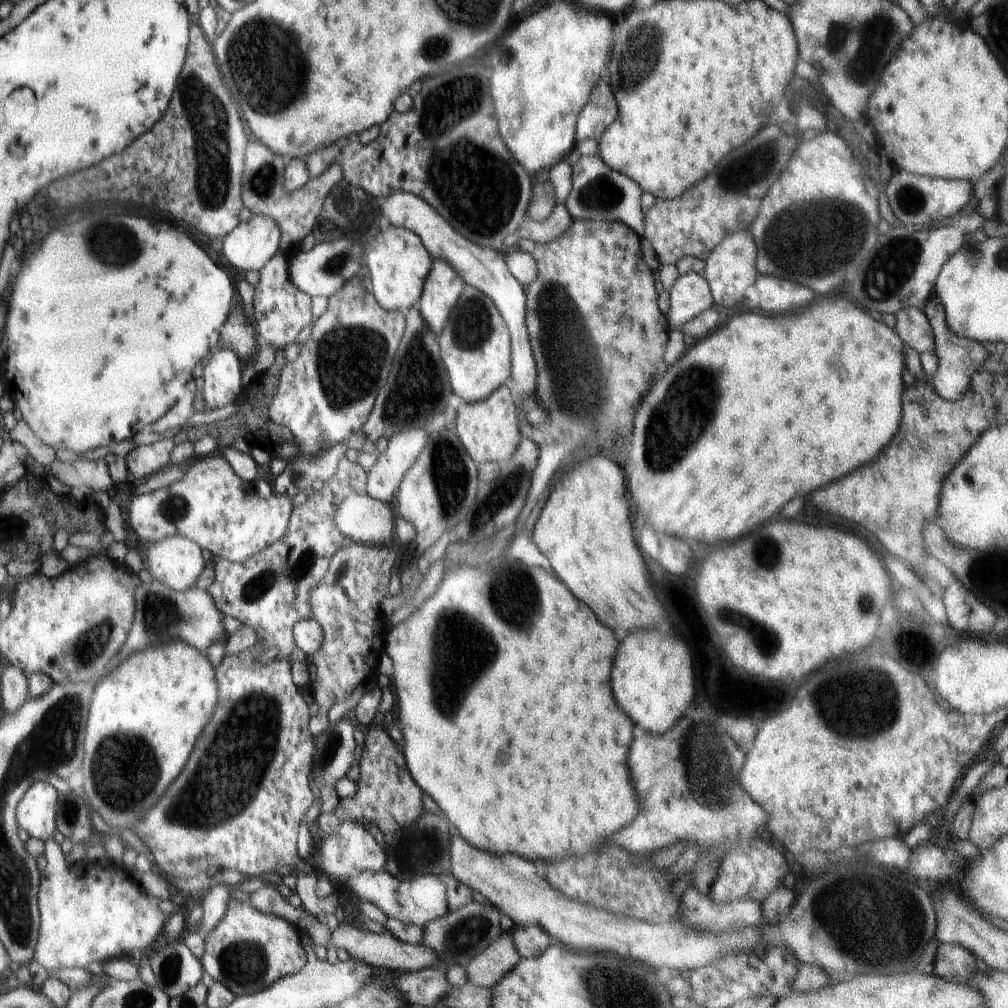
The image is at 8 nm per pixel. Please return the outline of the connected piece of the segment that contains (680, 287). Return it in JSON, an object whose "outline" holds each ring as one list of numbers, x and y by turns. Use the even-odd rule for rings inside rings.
{"outline":[[696,273,679,275,669,292,667,312,670,330,681,330,700,313,715,307,705,277]]}

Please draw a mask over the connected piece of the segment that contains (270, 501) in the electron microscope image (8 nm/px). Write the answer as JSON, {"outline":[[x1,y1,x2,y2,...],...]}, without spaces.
{"outline":[[213,453,205,457,196,457,179,481,163,489,134,497,130,504,129,516,131,526,138,534,142,551,167,536,182,535,191,538,202,550,208,550,218,559,239,563,272,546,285,535,293,508,294,504,288,495,272,492,266,498,261,497,254,483,243,481,228,462]]}

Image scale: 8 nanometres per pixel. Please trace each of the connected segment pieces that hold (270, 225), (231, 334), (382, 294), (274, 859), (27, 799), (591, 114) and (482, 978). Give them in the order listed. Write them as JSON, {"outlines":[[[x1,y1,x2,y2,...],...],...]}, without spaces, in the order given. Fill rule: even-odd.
{"outlines":[[[254,215,247,222,240,221,238,226,222,240,222,252,228,262,240,272,258,271,277,253,281,234,275,220,262,215]],[[239,304,230,309,220,336,220,345,232,349,244,364,254,358,258,346,255,326,254,323,253,326,246,324,246,317],[229,343,232,346,229,346]],[[391,227,380,233,365,254,365,264,370,270,372,294,377,303,387,311,398,311,405,317,418,304,425,279,429,275,433,258,426,250,421,238,404,227]],[[252,648,236,654,225,653,220,665,215,668,215,677,218,685,218,702,208,726,204,728,204,732,200,734,200,740,196,740,194,750,184,766,184,770,180,772,182,776,176,778,176,782,172,782,172,786,168,786,168,790,162,794,162,798,156,802,156,806,152,806,152,814,148,814,144,818,144,822,140,822,140,826,134,826,136,834,140,840,146,845,146,848,152,852,154,856,155,866,162,874,176,878,194,878,197,874,206,874,210,868,217,866,220,870,231,868,245,874,246,878,252,876,260,876,273,872,276,866,288,866,296,864,302,860,297,852,297,838,300,820,308,812,314,795,308,787,308,776,310,770,313,770,314,756,314,740,313,734,309,731,308,723,310,715,308,713,308,701,300,693,298,687,294,685,291,677,291,663,286,656,279,656,272,664,262,664,256,660,256,656,260,653,259,649]],[[36,781,18,804,18,823,30,839,46,842,58,828,59,792,48,781]],[[598,81,592,94,578,115,575,126,576,142,594,138,599,142,604,130,616,120,618,106,609,83]],[[503,931,484,952,464,968,467,970,470,983,480,988,492,989,508,971,514,970,521,958,510,931]]]}

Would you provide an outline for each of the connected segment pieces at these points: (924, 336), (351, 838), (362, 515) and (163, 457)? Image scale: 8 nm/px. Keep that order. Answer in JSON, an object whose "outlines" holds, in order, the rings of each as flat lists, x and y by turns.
{"outlines":[[[902,306,895,317,897,320,895,331,904,345,908,344,918,354,933,349,933,330,920,308]],[[344,821,340,823,333,835,321,837,318,843,320,841,322,842,320,844,320,861,317,863,316,869,322,870,335,881,344,881,364,871,381,873,385,870,385,849,376,843,372,834,360,823]],[[348,495,335,514,337,529,344,537,371,547,389,546,396,528,395,519,393,505,368,495]],[[165,437,148,445,136,446,125,460,131,479,142,482,160,469,167,468,176,444,174,438]]]}

